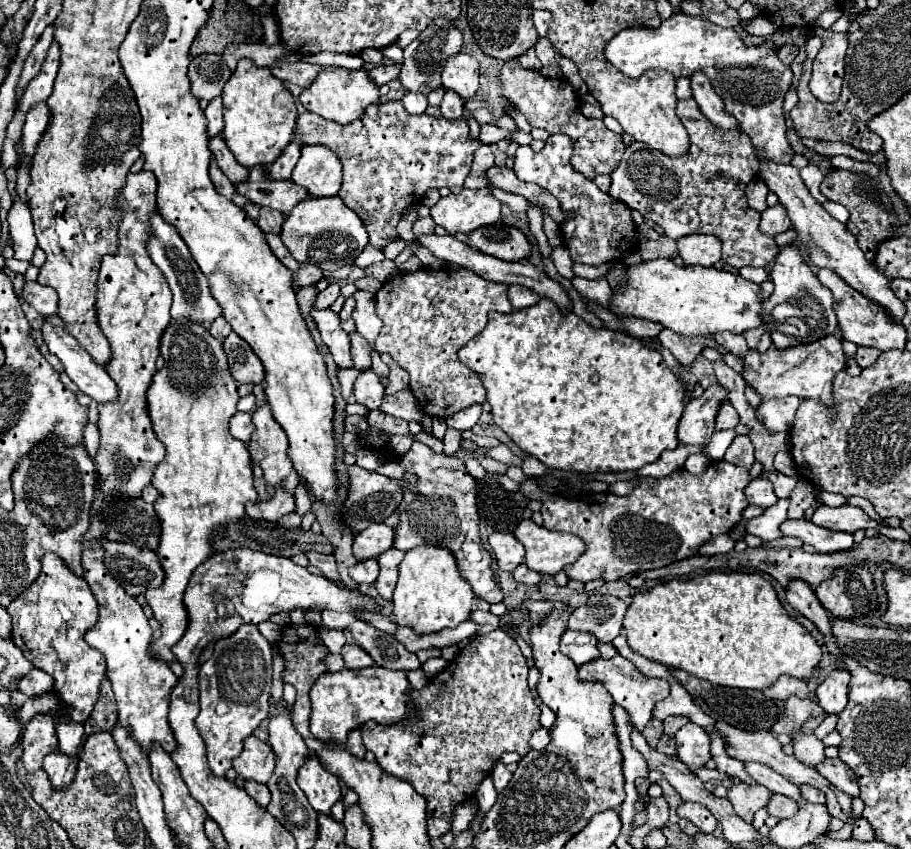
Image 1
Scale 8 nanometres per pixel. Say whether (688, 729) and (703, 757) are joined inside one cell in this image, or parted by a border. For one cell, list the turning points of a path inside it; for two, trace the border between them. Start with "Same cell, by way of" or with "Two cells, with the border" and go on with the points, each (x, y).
Same cell, by way of (706, 745)

